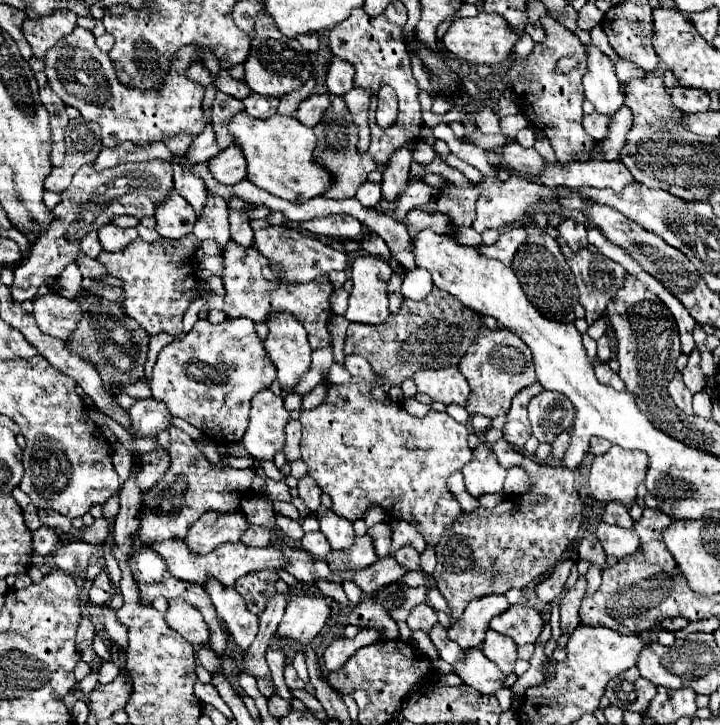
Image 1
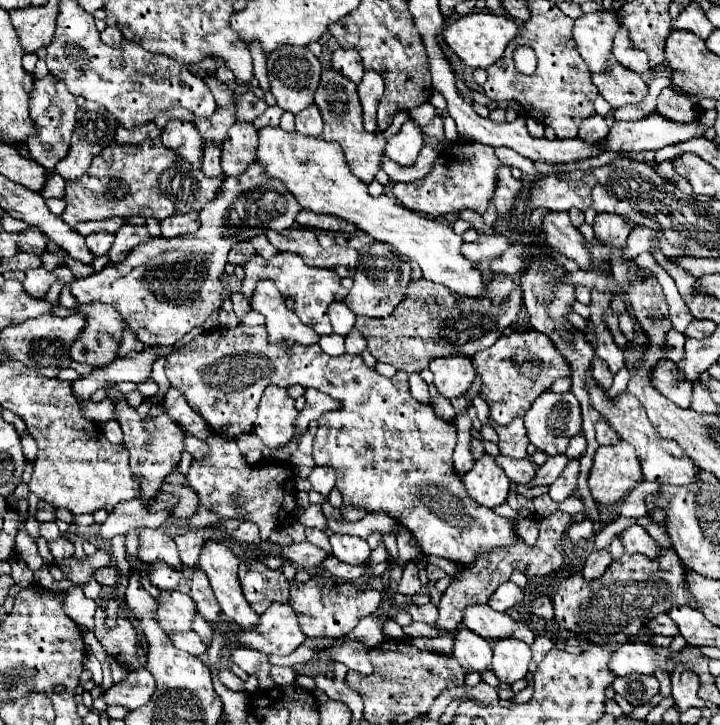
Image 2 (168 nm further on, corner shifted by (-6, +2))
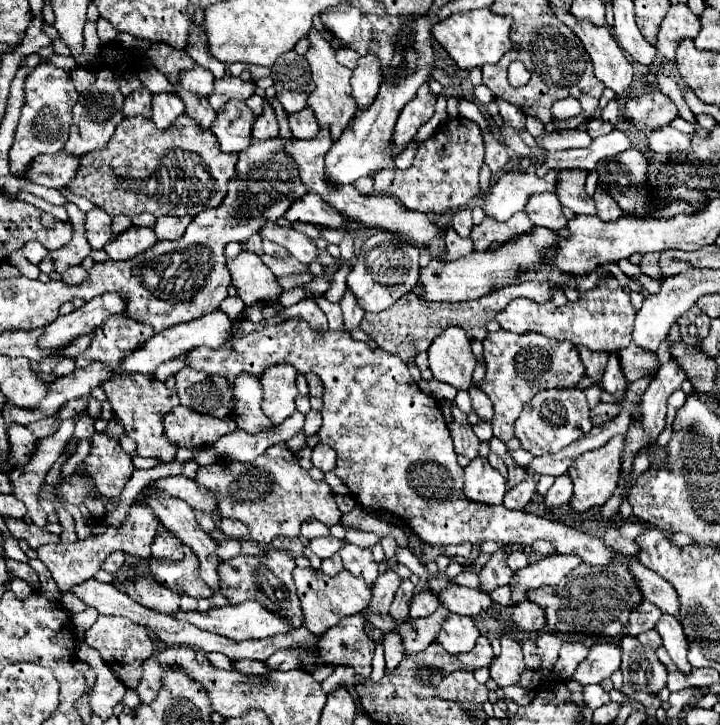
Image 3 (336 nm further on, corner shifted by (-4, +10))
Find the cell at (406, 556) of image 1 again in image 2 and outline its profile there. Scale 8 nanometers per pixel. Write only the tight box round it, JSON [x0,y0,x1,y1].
[397,562,421,596]

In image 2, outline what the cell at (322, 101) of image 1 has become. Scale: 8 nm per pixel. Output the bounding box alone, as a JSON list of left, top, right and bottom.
[295,106,323,138]

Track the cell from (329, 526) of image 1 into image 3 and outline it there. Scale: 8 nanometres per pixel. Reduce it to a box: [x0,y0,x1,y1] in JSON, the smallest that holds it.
[339,542,379,586]

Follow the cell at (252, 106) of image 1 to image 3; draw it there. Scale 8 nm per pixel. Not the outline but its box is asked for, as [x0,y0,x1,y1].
[253,100,279,140]

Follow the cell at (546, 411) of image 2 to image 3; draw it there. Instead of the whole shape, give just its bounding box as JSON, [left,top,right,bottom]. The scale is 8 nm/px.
[515,388,593,456]

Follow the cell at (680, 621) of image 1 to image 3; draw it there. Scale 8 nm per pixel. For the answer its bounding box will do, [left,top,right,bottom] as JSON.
[625,600,663,636]

